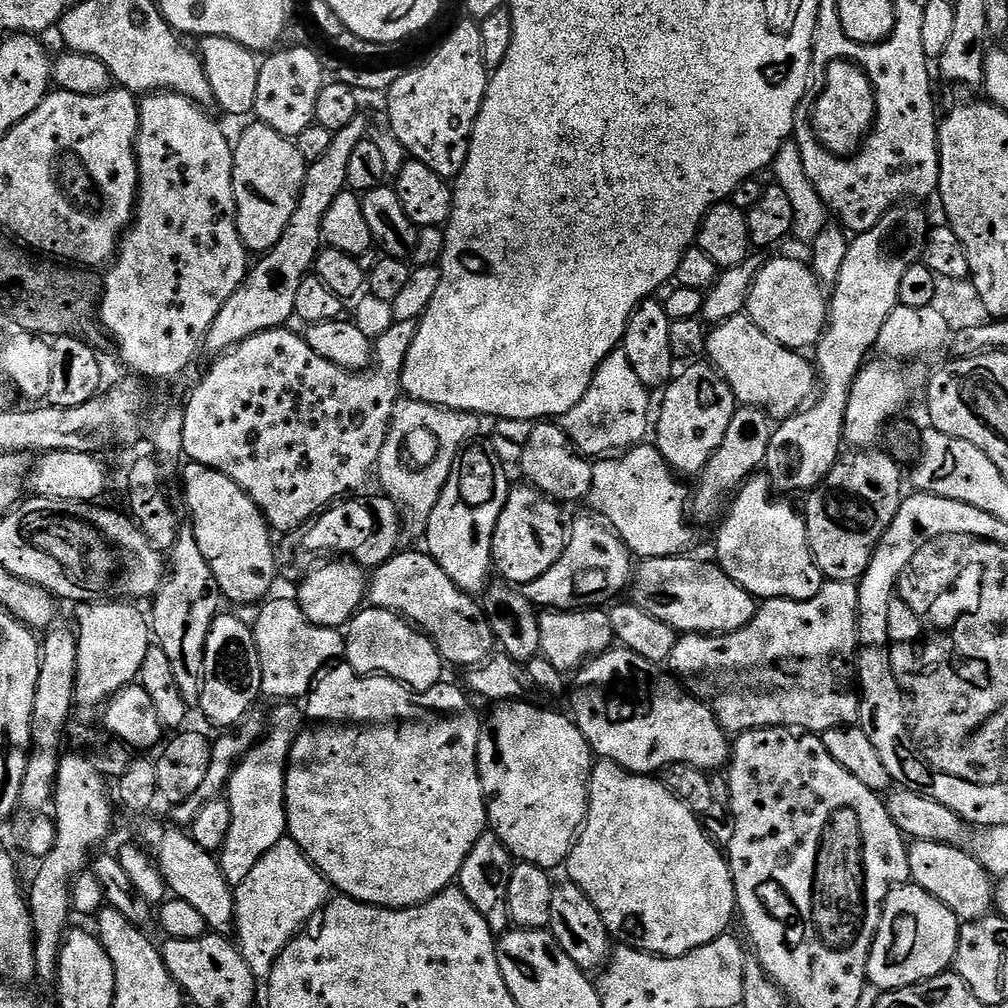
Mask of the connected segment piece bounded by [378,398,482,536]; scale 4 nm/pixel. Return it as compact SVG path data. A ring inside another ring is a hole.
M411 398L401 399L396 405L392 424L388 428L388 437L382 446L378 473L380 472L380 484L384 487L381 488L383 495L389 496L400 509L402 528L407 535L408 532L412 536L425 535L428 532L428 519L442 494L443 487L446 486L447 479L450 478L456 457L460 455L469 438L481 435L480 424L482 424L481 417L474 416L470 412L455 412L433 404L421 404L419 400Z

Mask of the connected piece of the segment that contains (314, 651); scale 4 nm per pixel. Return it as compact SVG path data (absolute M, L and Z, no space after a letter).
M291 597L271 600L260 606L258 622L252 627L262 672L262 691L266 696L274 697L274 700L298 700L312 690L319 674L328 665L344 656L345 635L339 629L320 627L309 622L298 602Z

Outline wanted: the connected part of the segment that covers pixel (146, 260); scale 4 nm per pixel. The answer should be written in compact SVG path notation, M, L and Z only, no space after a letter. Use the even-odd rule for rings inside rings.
M154 92L145 95L139 101L139 106L140 125L136 135L136 161L140 167L140 190L136 201L136 214L107 269L109 270L108 277L105 275L102 280L104 292L100 296L100 323L114 344L120 347L120 360L132 371L129 373L139 374L141 377L153 376L156 380L176 380L195 362L200 348L202 352L208 339L210 326L214 318L218 318L218 310L226 306L230 294L234 294L234 290L238 290L240 283L248 277L250 253L244 247L242 238L238 234L238 222L236 221L236 199L232 185L234 144L231 139L228 141L228 136L220 129L219 122L208 113L207 107L195 104L190 98L177 92Z

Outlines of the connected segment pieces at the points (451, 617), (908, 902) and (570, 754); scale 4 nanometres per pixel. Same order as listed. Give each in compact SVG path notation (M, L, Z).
M397 551L371 573L367 603L373 608L395 612L419 628L432 639L441 660L449 665L457 664L461 670L467 670L487 660L497 643L481 601L460 589L435 555L404 551Z
M909 882L892 888L870 950L867 983L886 993L949 971L956 958L961 923L945 904L916 884Z
M518 699L497 703L480 730L478 770L484 798L488 801L488 823L517 861L556 870L559 864L561 867L567 861L584 827L584 819L588 817L588 783L592 777L594 753L575 719L524 703L528 702Z

